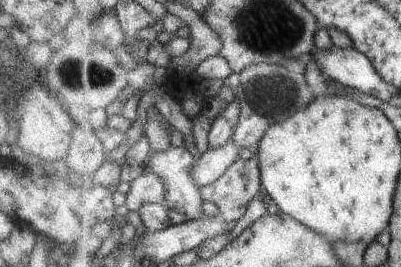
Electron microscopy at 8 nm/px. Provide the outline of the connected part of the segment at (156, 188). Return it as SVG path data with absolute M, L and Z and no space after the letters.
M146 172L132 182L132 189L121 201L123 210L133 210L138 213L147 202L159 202L166 205L165 180L155 172Z

